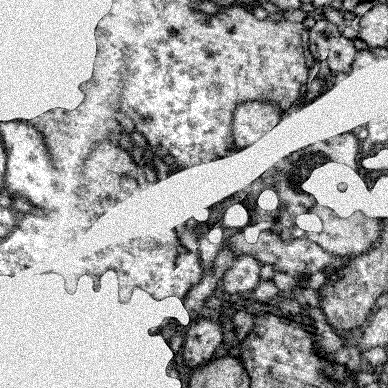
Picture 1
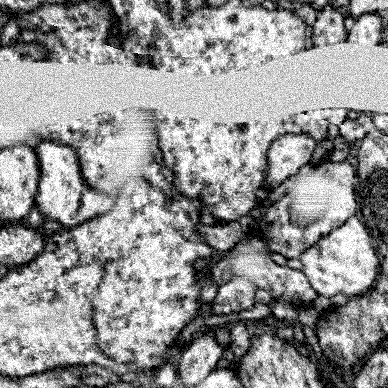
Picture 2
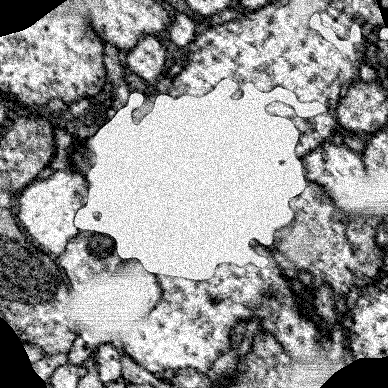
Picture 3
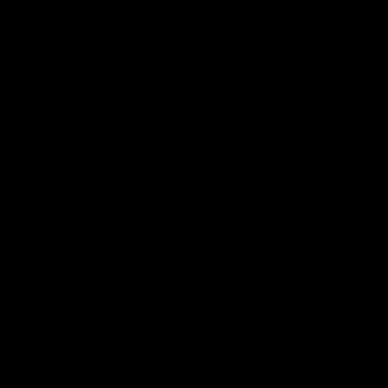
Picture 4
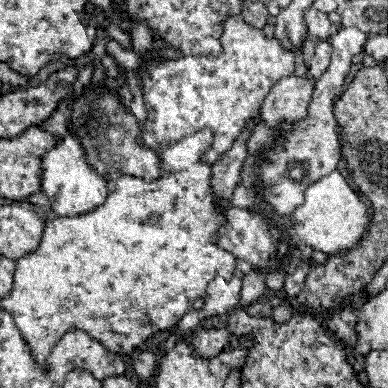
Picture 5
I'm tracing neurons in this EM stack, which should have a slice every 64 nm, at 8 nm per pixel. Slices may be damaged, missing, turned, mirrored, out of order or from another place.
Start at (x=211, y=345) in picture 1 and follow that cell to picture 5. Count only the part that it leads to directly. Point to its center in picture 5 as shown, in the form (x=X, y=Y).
(x=207, y=343)

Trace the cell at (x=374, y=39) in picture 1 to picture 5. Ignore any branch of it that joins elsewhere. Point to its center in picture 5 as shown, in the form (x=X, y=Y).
(x=382, y=48)

